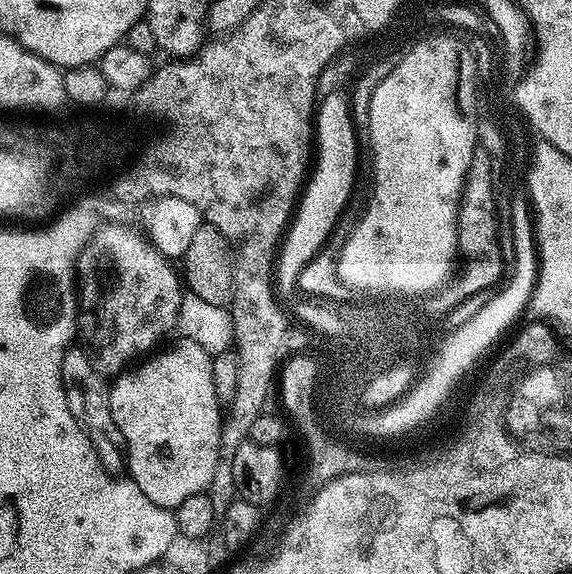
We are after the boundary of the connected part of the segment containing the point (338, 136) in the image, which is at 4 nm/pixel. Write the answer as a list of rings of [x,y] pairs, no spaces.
[[[336,93],[333,99],[325,99],[325,103],[326,105],[318,108],[315,115],[315,164],[300,194],[299,202],[303,205],[303,209],[295,210],[297,225],[288,226],[287,231],[291,239],[281,261],[281,289],[291,302],[297,291],[287,291],[283,282],[293,281],[299,284],[299,277],[304,267],[320,254],[325,241],[330,240],[357,179],[359,147],[351,123],[352,116],[349,111],[345,113],[337,111],[339,107],[335,105],[339,105],[341,99]]]

